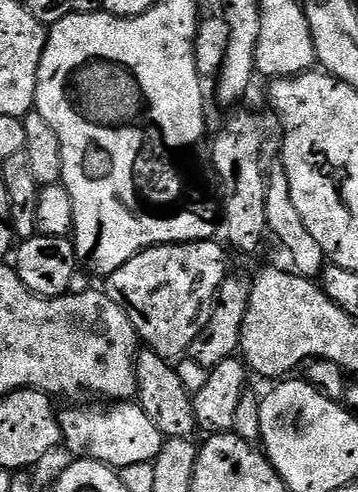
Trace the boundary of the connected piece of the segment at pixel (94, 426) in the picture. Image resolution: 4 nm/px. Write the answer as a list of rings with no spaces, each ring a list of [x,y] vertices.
[[[114,403],[110,409],[70,409],[61,414],[62,439],[74,459],[99,461],[115,471],[132,467],[132,463],[153,463],[160,455],[162,432],[148,419],[148,415],[137,403]]]

